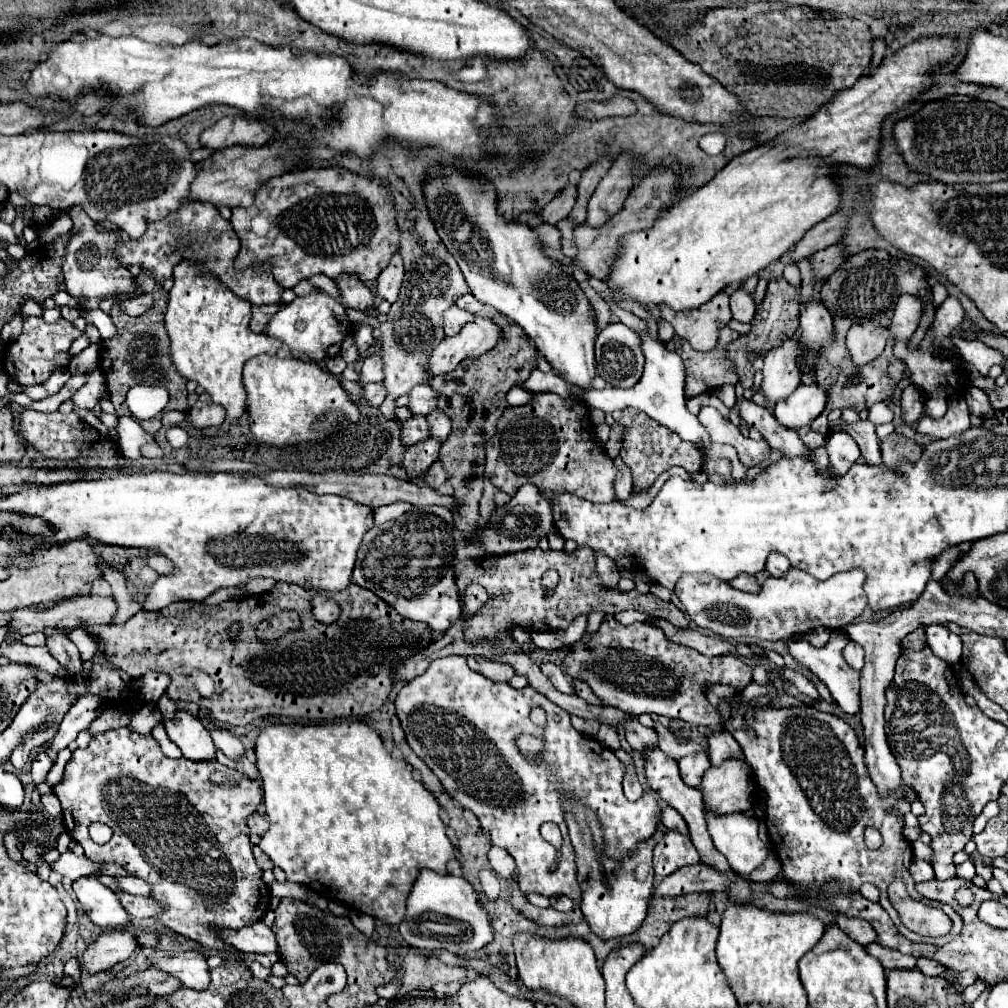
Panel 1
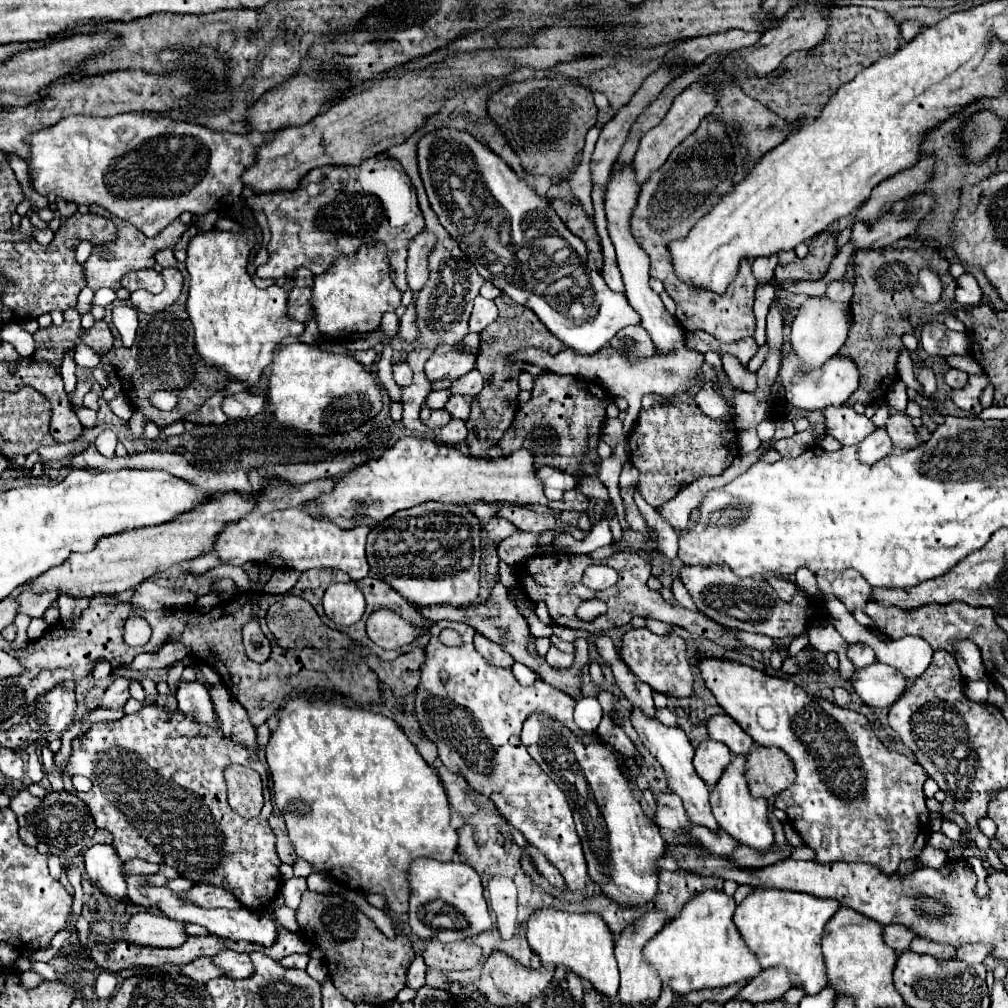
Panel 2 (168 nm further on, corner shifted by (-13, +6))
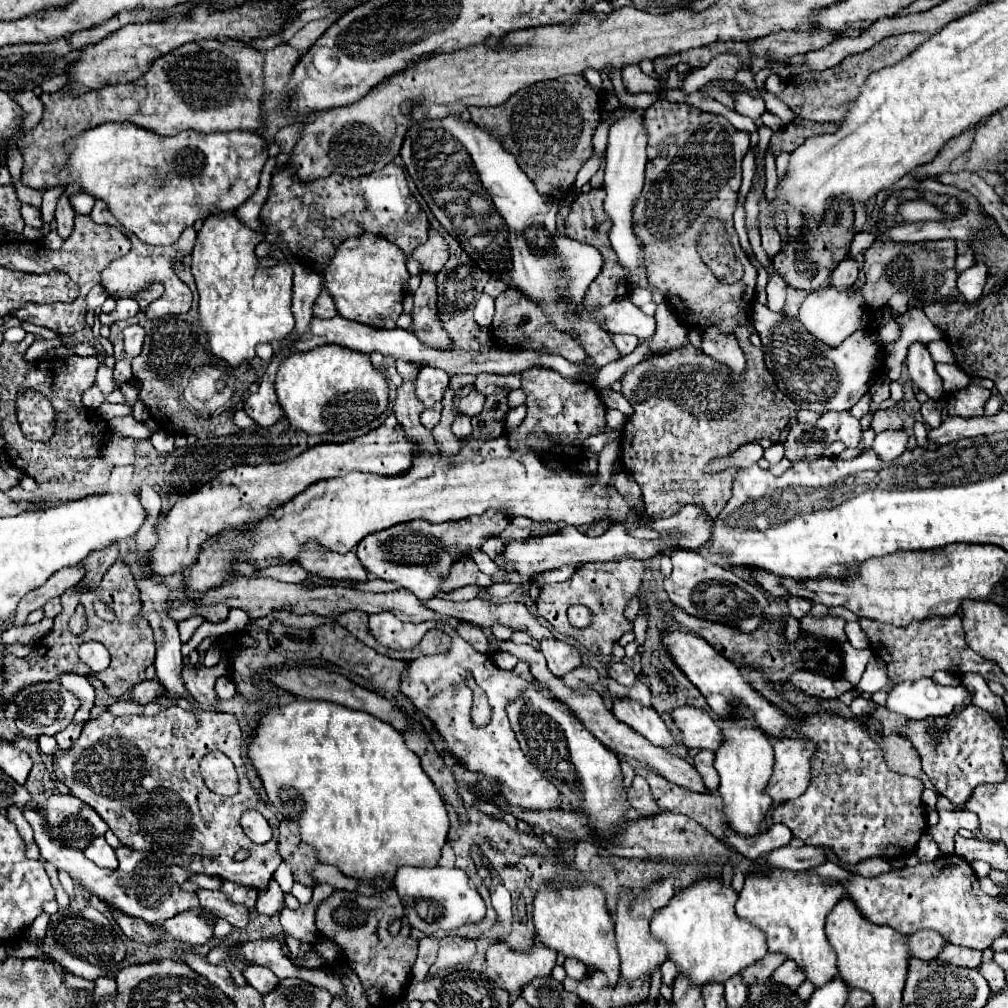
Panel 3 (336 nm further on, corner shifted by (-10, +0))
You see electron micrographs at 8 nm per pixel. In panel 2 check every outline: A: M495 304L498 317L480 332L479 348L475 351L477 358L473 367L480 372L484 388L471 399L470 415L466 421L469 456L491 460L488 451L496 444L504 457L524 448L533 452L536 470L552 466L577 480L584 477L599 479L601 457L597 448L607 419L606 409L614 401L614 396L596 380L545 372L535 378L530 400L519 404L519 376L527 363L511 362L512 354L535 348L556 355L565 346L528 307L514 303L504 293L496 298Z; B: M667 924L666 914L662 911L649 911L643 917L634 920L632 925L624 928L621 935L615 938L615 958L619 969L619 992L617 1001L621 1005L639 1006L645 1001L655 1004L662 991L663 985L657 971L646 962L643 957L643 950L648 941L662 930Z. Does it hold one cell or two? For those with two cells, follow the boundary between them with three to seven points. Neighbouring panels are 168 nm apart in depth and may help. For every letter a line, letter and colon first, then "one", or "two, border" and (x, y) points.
A: two, border (519, 404), (511, 424), (497, 443)
B: one

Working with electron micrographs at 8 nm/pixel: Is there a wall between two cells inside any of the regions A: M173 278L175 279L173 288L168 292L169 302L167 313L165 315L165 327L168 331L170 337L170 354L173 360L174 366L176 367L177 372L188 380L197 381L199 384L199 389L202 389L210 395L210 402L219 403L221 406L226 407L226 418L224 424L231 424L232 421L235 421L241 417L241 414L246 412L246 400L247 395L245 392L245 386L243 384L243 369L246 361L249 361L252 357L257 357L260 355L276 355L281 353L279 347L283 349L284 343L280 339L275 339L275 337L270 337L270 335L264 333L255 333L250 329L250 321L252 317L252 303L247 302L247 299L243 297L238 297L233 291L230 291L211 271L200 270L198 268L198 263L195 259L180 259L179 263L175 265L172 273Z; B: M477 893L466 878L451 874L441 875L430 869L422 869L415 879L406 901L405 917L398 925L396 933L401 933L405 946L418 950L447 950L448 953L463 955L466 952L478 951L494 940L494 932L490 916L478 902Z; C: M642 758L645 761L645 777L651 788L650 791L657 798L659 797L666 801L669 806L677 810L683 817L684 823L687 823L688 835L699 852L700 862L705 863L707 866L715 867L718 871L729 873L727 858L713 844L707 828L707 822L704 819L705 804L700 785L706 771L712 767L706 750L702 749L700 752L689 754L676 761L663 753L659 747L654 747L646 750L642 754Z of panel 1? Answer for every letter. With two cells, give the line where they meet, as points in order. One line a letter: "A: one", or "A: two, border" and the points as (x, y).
A: one
B: one
C: two, border (678, 761), (680, 778), (685, 783), (699, 788)

